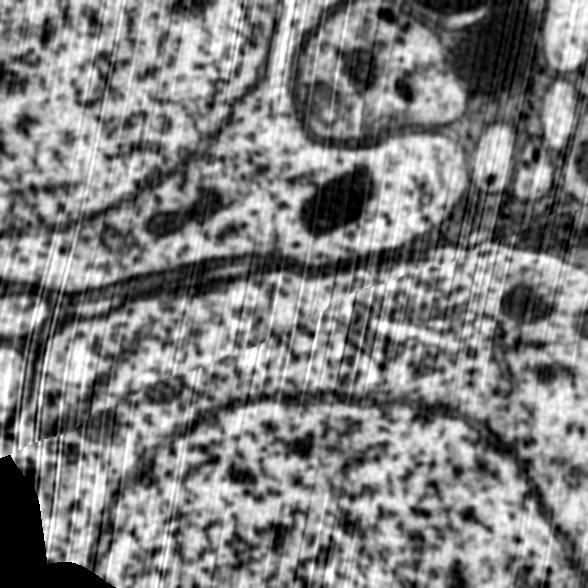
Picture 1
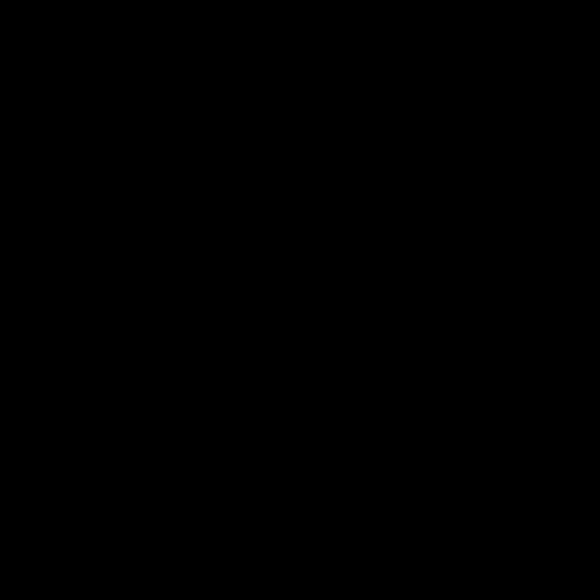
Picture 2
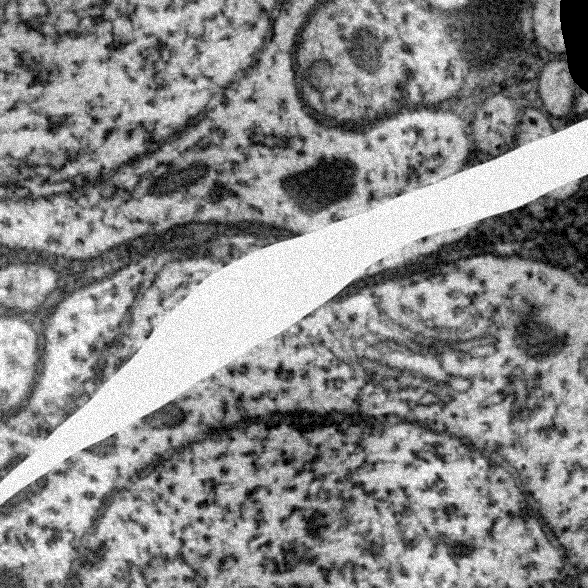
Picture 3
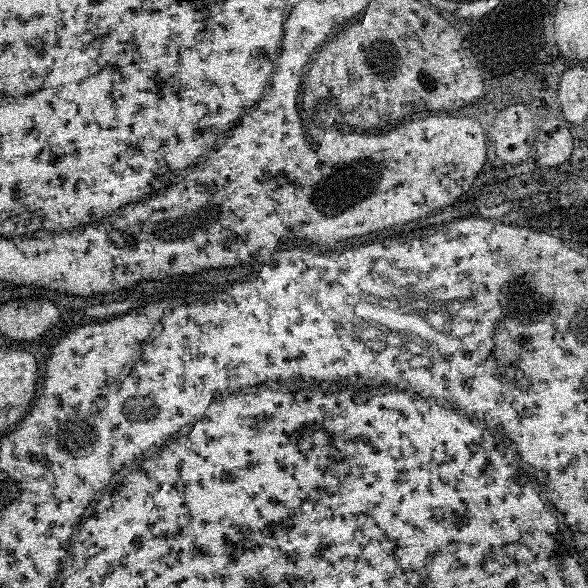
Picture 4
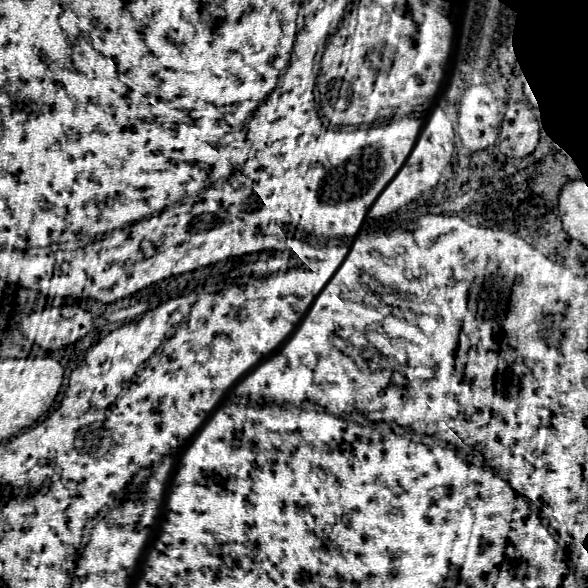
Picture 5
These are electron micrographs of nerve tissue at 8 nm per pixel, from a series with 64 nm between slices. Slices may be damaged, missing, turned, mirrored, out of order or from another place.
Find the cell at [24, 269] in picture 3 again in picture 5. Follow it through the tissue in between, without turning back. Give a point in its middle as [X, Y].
[55, 329]

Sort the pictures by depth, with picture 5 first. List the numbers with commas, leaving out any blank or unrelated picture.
5, 1, 4, 3

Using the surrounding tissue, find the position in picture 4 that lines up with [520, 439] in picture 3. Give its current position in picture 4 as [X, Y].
[513, 402]

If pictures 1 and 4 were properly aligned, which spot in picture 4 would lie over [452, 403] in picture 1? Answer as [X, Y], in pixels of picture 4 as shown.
[448, 400]

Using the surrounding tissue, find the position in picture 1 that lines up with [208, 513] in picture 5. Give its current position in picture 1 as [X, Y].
[236, 508]

